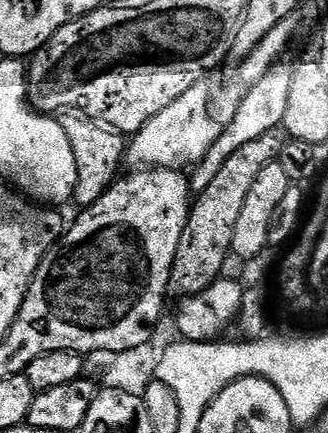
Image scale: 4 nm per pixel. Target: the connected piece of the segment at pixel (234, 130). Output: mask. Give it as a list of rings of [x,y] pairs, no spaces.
[[[283,69],[269,71],[262,81],[248,91],[247,97],[240,103],[235,117],[228,125],[227,129],[215,141],[214,145],[207,151],[207,156],[197,166],[192,168],[189,175],[189,192],[192,196],[203,193],[216,178],[216,174],[223,169],[223,164],[242,145],[247,145],[250,141],[255,141],[264,133],[271,132],[281,127],[283,116],[287,111],[288,90],[290,89],[289,71]]]

